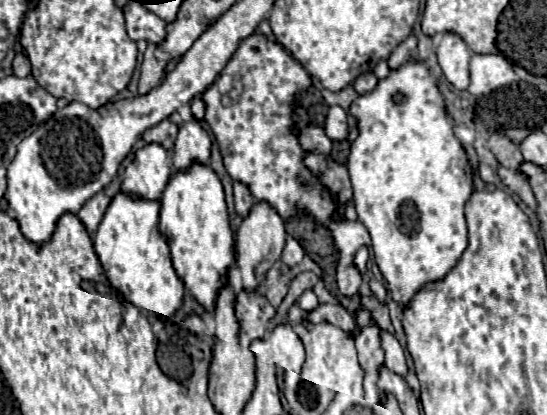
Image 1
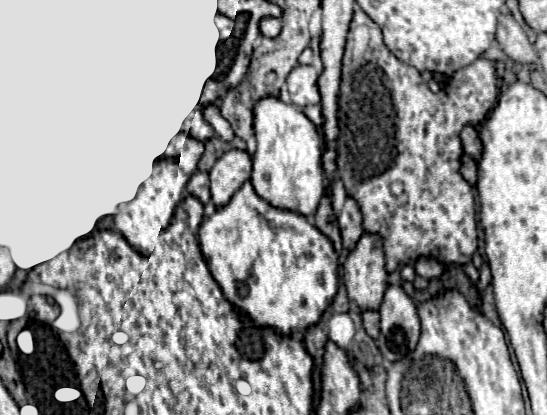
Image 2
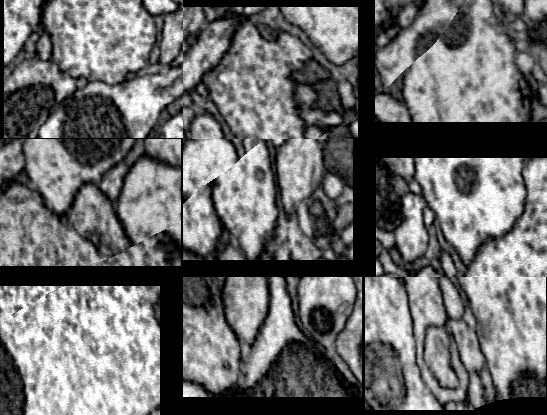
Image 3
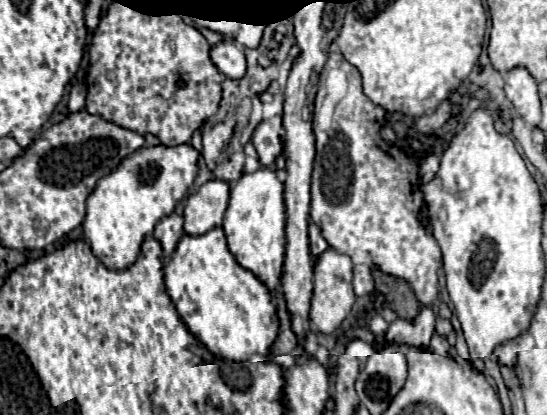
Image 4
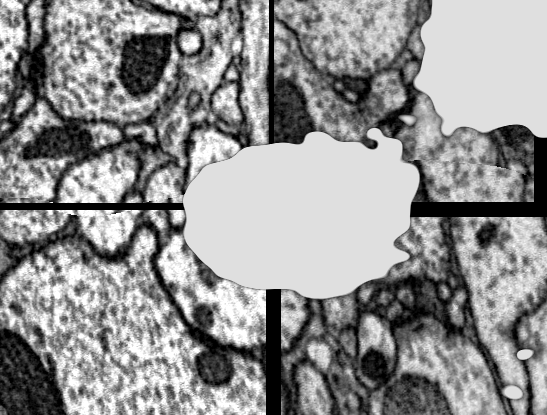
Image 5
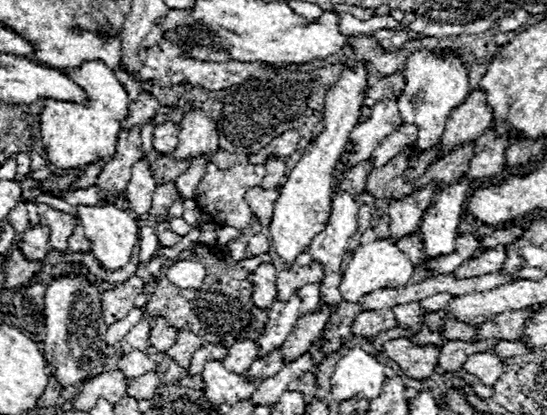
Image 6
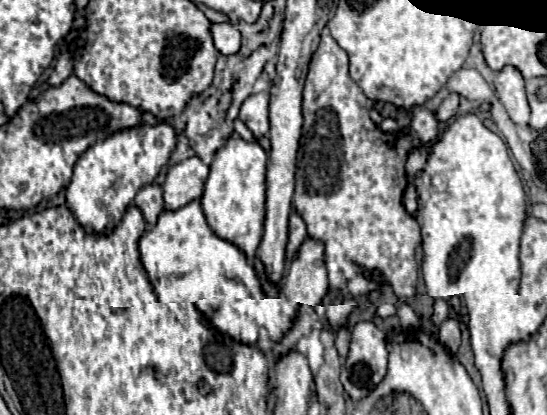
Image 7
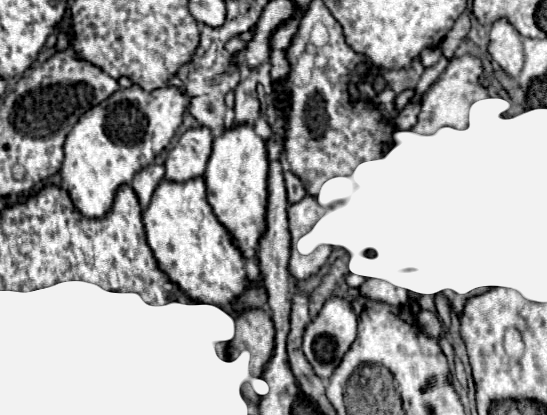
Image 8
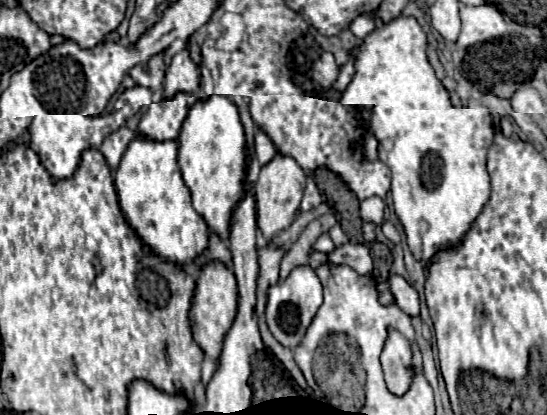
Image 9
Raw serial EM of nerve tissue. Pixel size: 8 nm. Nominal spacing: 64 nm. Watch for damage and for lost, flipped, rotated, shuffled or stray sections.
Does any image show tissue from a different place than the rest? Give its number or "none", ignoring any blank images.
6

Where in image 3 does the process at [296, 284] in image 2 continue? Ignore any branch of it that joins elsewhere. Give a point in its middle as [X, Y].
[160, 222]

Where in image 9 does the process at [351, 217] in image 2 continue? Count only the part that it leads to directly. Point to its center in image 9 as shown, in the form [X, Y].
[265, 151]

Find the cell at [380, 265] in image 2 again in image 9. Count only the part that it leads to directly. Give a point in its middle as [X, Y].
[279, 191]

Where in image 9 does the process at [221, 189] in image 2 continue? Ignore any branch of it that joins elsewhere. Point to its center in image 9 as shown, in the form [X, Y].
[166, 112]

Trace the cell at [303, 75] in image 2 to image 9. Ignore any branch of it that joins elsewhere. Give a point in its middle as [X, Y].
[183, 76]

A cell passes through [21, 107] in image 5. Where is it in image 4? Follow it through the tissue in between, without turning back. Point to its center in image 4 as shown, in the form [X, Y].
[77, 100]

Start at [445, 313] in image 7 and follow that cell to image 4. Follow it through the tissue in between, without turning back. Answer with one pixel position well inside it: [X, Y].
[419, 333]

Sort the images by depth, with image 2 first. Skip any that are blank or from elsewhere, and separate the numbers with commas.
2, 5, 7, 4, 8, 9, 1, 3

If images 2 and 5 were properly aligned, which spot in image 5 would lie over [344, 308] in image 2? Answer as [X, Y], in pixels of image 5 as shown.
[321, 337]

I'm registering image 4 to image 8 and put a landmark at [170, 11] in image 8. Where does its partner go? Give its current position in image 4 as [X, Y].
[188, 60]

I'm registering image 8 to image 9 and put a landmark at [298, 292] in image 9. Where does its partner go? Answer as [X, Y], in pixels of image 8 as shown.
[331, 325]

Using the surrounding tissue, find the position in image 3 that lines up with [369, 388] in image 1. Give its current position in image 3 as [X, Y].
[425, 332]

